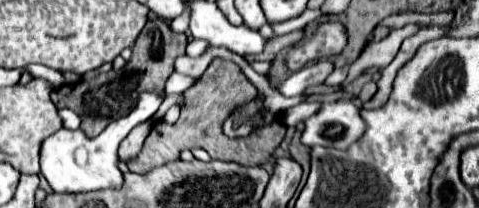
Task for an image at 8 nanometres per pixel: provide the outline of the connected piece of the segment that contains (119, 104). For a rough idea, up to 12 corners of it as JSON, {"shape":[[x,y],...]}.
{"shape":[[154,18],[122,70],[52,90],[98,136],[138,92],[162,92],[187,36]]}

